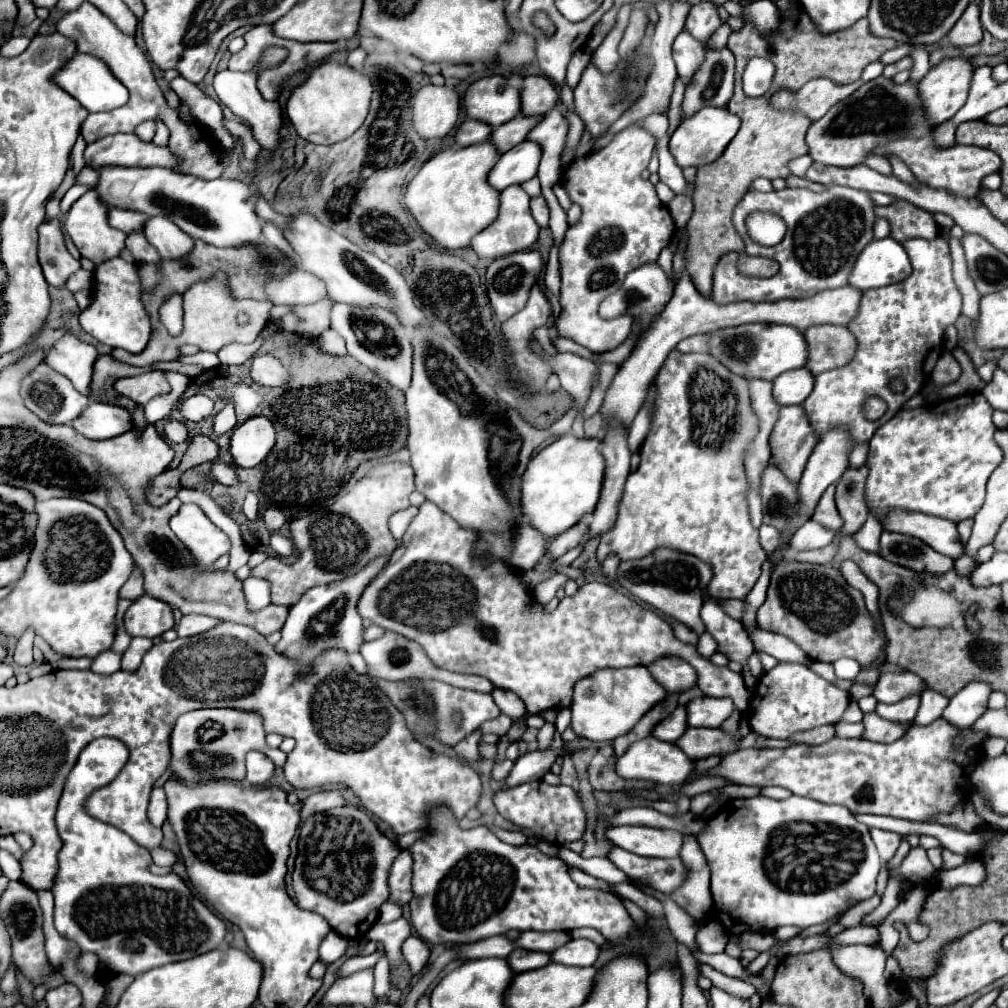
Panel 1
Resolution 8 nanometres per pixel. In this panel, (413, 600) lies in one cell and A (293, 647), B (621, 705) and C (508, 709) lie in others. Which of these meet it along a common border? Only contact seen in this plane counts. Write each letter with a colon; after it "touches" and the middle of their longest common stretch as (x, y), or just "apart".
A: touches (365, 589)
B: touches (599, 669)
C: touches (515, 694)

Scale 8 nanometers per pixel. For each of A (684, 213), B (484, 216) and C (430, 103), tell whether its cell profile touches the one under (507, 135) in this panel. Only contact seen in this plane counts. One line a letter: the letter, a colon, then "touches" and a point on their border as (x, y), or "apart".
A: apart
B: touches (494, 146)
C: apart

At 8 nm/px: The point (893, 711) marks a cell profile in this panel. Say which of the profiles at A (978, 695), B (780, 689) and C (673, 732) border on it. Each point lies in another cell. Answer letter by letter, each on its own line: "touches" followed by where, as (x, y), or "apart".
A: apart
B: apart
C: apart

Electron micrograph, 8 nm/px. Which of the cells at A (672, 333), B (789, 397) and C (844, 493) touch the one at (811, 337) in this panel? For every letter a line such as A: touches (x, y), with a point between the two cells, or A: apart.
A: touches (824, 324)
B: touches (809, 371)
C: apart

